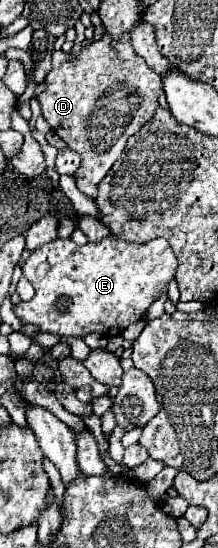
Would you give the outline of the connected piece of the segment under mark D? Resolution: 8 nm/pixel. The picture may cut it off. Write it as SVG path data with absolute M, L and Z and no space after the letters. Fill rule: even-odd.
M104 34L102 40L82 48L74 58L62 50L52 54L52 72L46 76L44 92L36 98L52 132L82 158L82 166L74 174L78 190L96 200L98 182L122 154L128 136L154 116L160 94L162 78L146 66L142 56L134 54L130 34L116 48L112 48L112 38ZM130 80L132 90L128 90Z

